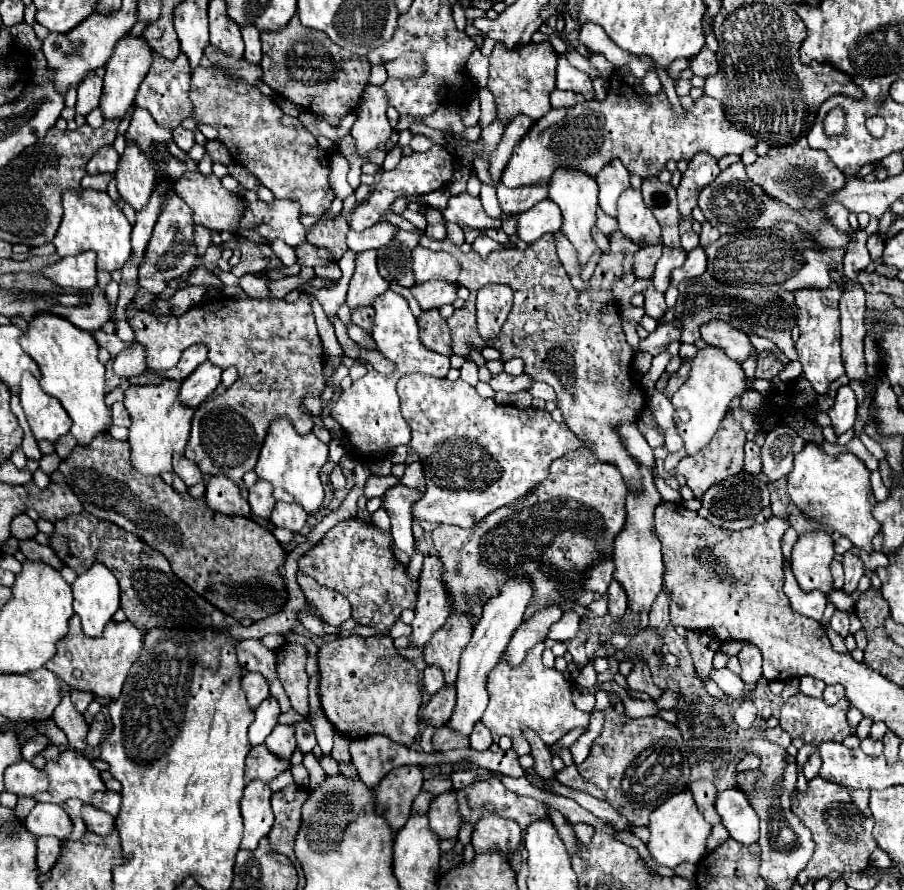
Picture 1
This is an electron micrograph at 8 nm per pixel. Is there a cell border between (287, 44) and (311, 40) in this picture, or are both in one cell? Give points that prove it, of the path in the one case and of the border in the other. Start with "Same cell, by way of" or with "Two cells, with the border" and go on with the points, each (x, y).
Same cell, by way of (299, 37)

